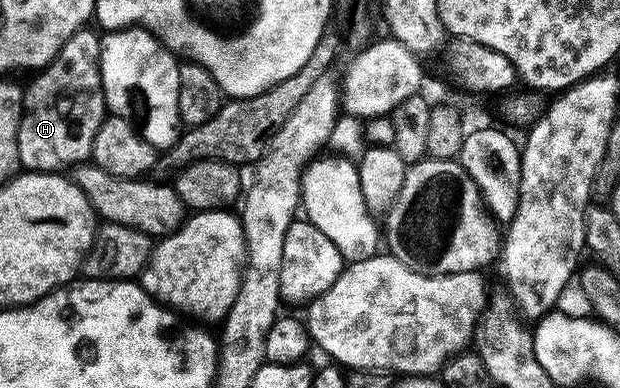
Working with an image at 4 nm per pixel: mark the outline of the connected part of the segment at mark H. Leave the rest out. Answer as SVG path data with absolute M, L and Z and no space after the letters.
M90 29L77 31L60 49L60 53L51 63L37 72L30 84L25 84L22 96L22 116L20 129L16 137L16 149L20 149L22 167L30 173L62 173L85 164L92 156L94 138L100 129L102 120L108 114L106 95L102 92L104 76L98 62L102 56L99 36Z

